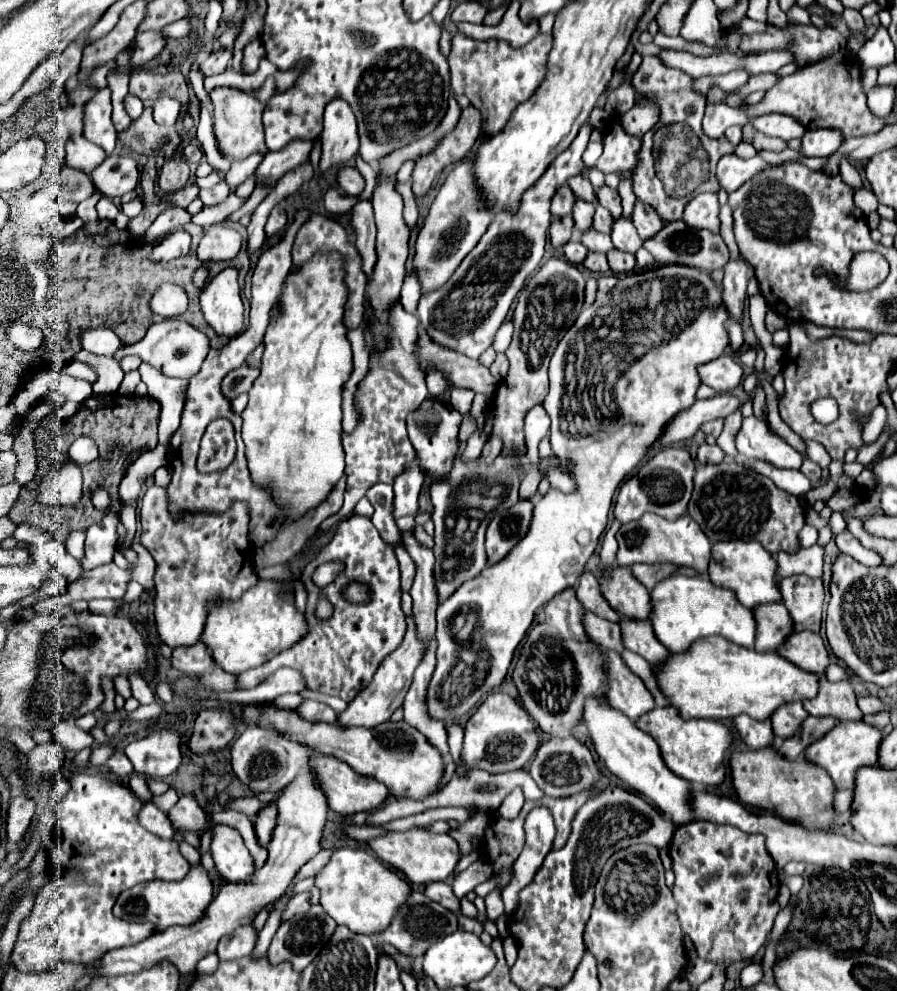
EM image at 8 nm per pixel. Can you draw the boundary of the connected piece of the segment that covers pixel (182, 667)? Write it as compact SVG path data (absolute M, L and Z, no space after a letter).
M204 642L194 644L192 648L173 650L172 666L187 676L198 676L214 666L212 652Z

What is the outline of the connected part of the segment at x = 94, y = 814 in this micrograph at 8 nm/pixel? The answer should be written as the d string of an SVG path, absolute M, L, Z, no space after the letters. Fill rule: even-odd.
M80 772L70 776L72 788L68 796L62 802L62 810L56 812L60 817L62 828L62 842L60 850L50 852L50 866L48 866L48 884L42 886L34 898L34 908L30 916L26 916L20 924L20 934L12 950L12 964L20 972L36 974L44 972L48 968L54 968L56 962L72 960L80 964L88 964L92 960L98 960L104 952L112 948L122 948L128 944L136 944L144 940L144 936L152 934L150 924L132 924L116 918L112 914L112 906L118 898L118 894L126 888L132 888L140 882L150 880L182 880L186 872L190 870L188 860L178 852L178 844L174 840L162 840L140 826L138 812L144 806L144 802L128 788L116 782L110 782L98 774ZM72 870L78 870L84 874L82 880L74 880L70 876Z

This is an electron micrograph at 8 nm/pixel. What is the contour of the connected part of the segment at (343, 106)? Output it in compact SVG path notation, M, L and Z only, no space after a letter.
M334 98L326 104L324 130L322 130L322 156L320 176L334 166L344 166L358 154L358 130L350 104L342 98Z

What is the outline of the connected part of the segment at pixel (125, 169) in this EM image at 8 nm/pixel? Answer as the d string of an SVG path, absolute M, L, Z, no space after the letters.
M110 154L90 176L94 186L108 198L120 198L138 184L136 162L118 154Z

